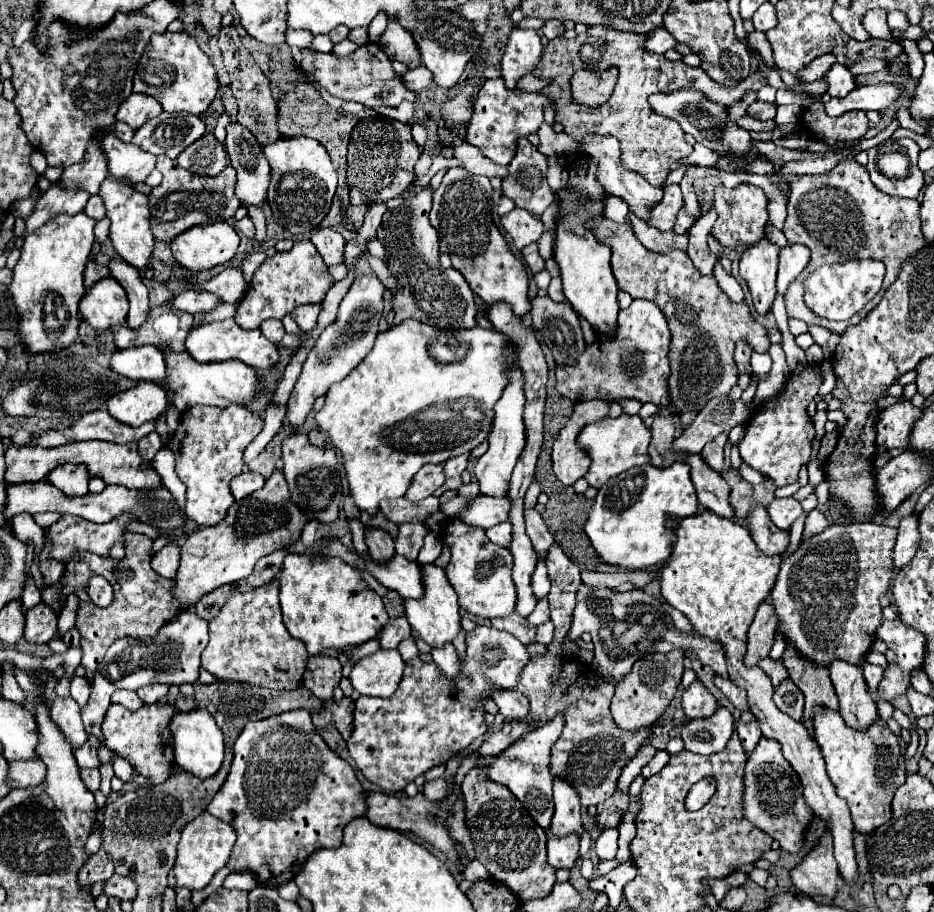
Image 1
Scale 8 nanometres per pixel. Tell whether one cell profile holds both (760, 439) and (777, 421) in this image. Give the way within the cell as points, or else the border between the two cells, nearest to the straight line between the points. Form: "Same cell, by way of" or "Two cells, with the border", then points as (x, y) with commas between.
Same cell, by way of (769, 428)

